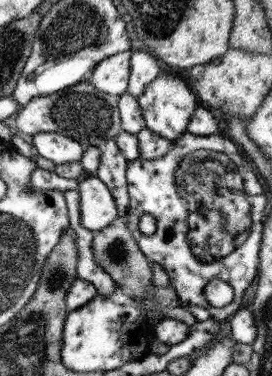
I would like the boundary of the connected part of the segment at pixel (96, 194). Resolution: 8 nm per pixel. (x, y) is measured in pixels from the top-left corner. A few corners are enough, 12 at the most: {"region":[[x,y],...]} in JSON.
{"region":[[96,175],[77,187],[80,223],[90,231],[118,216],[114,197]]}

